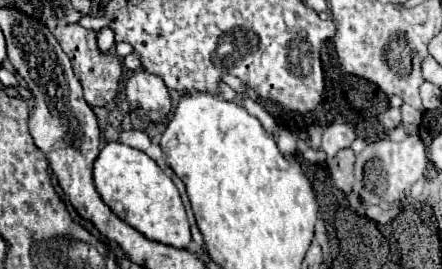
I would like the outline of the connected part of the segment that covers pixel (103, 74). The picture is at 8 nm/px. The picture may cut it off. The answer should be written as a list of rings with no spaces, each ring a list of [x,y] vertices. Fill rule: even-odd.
[[[68,24],[68,26],[58,26],[54,30],[54,36],[62,50],[68,54],[74,66],[74,74],[80,80],[84,88],[84,100],[94,108],[94,106],[106,106],[112,102],[118,94],[118,84],[122,78],[122,60],[114,52],[102,52],[98,48],[98,34],[94,30],[86,30],[80,24]]]

